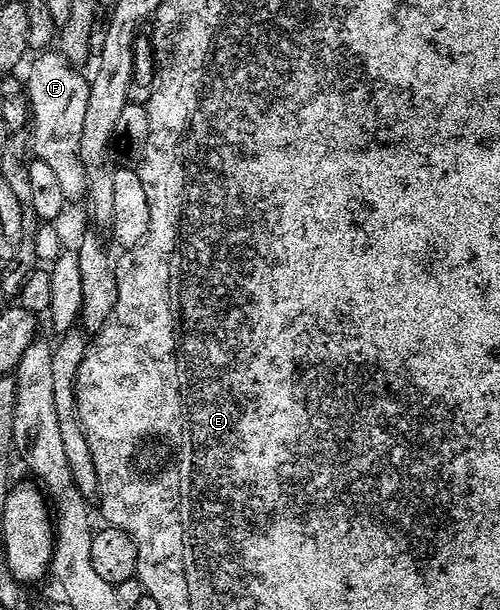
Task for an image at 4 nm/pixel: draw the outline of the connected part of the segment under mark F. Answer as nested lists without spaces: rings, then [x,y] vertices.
[[[50,49],[30,65],[29,79],[27,78],[31,108],[31,151],[35,158],[51,168],[59,186],[63,188],[66,201],[84,200],[87,189],[83,161],[79,161],[79,140],[87,114],[89,79],[77,71],[80,70],[74,64],[67,62],[56,50]]]

